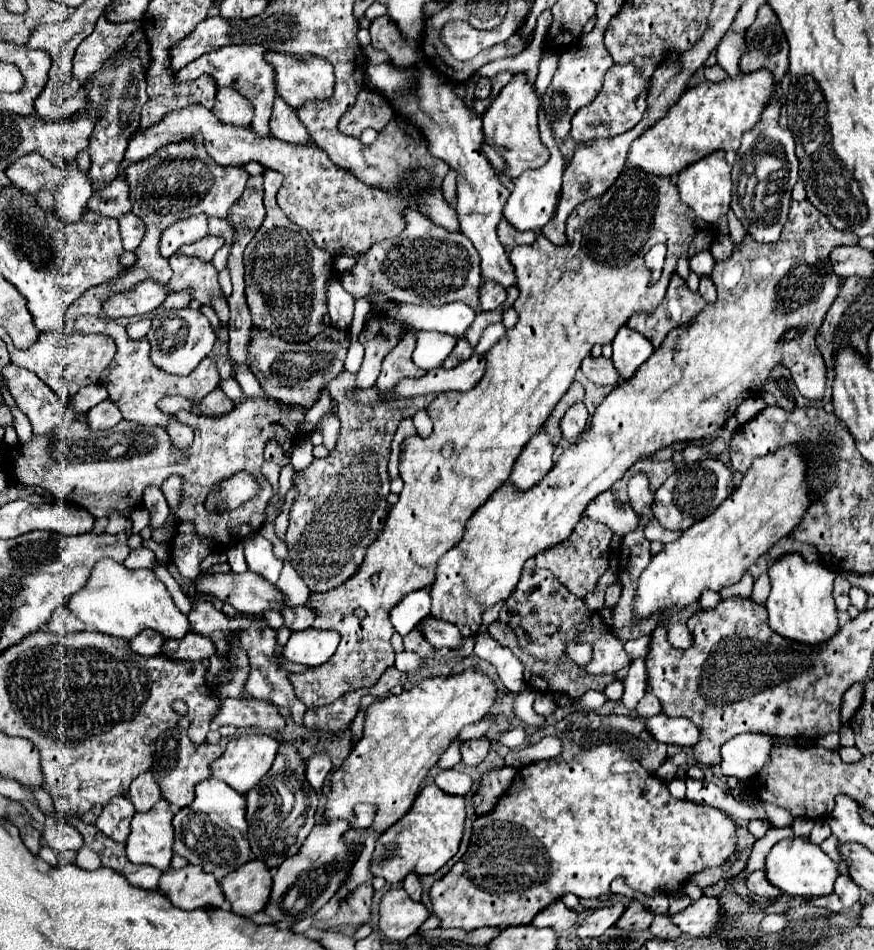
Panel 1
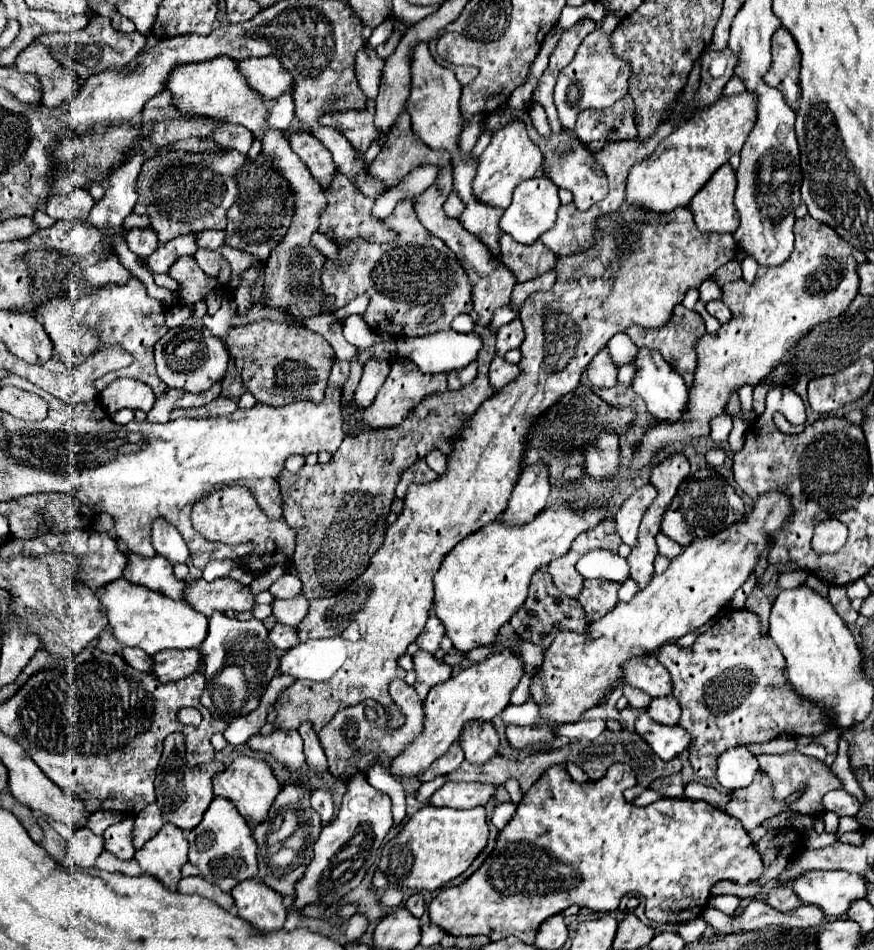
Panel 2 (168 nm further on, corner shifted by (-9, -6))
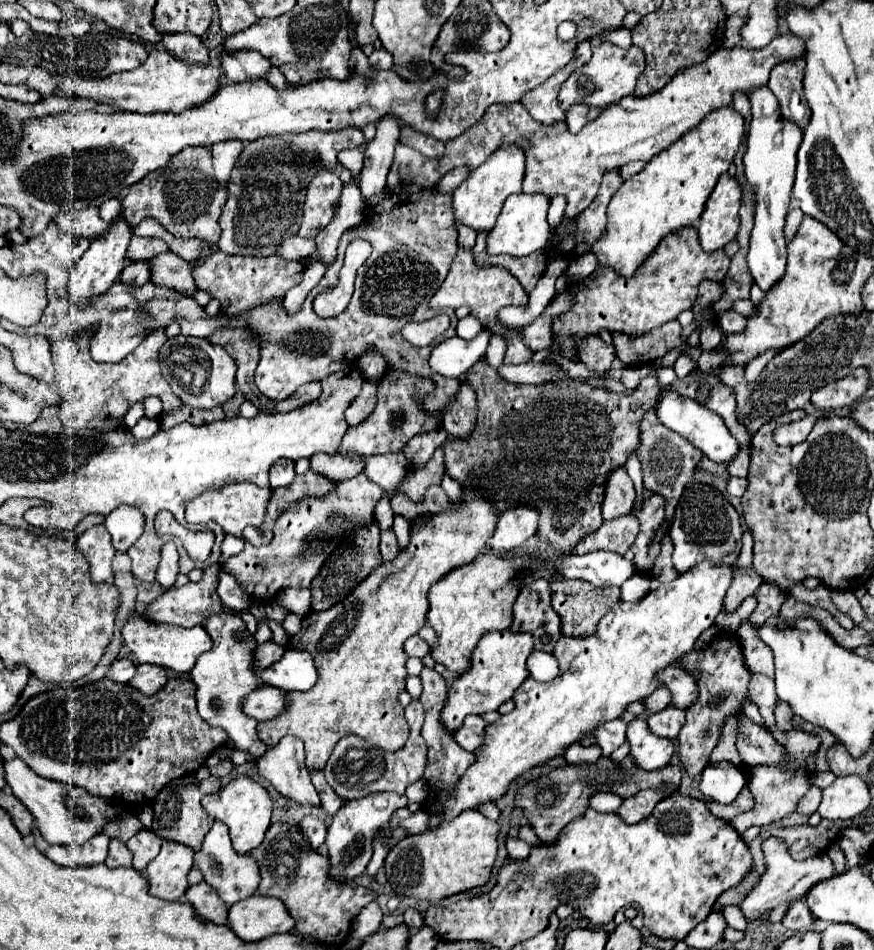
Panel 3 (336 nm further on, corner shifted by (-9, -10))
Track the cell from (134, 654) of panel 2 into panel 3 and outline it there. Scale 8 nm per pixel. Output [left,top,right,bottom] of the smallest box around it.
[108,659,136,683]

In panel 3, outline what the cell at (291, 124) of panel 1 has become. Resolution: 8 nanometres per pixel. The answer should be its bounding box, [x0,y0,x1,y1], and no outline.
[298,169,342,237]

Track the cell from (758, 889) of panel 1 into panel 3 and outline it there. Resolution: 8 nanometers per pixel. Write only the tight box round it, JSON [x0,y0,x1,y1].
[782,901,814,931]

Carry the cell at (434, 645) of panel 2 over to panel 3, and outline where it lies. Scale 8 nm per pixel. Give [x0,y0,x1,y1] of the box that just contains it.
[404,635,430,659]

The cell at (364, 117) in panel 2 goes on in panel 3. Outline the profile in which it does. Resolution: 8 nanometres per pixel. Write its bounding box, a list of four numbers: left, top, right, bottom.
[220,127,364,257]

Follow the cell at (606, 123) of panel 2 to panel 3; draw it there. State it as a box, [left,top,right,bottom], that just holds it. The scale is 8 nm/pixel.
[566,105,602,133]

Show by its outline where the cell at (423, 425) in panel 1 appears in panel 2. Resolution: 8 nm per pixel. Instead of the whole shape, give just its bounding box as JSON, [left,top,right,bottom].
[424,449,446,475]

